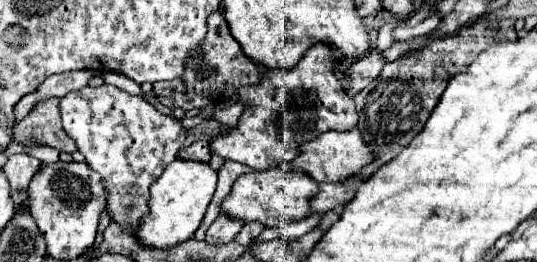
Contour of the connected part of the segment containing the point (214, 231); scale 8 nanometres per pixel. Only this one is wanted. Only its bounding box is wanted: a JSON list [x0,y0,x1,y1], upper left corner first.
[205,214,243,244]

